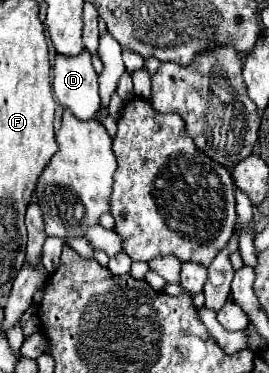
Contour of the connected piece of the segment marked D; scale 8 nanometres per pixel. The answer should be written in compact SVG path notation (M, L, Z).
M87 50L77 58L55 58L53 92L59 104L79 120L95 120L99 110L97 74Z

